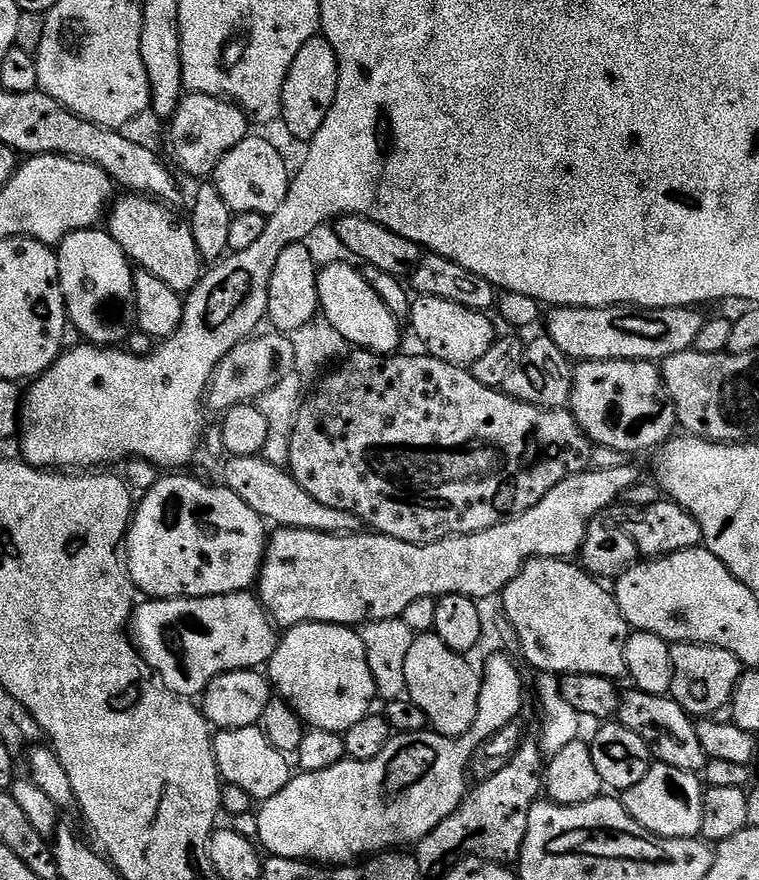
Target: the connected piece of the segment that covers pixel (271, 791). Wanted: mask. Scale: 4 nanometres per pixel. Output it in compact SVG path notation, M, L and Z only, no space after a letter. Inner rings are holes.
M263 727L225 728L217 731L212 741L212 749L221 781L246 790L246 794L250 794L253 801L263 802L274 798L278 790L282 790L292 781L294 768L289 757L272 745L270 738L266 738Z

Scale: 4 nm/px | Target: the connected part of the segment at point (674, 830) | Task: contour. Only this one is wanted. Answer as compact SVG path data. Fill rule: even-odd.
M659 762L653 763L650 770L646 770L646 778L634 786L630 786L622 793L624 808L646 830L650 830L655 836L666 838L686 838L687 840L700 836L702 830L702 802L704 801L705 785L701 777L694 772L678 770L678 766L666 766Z

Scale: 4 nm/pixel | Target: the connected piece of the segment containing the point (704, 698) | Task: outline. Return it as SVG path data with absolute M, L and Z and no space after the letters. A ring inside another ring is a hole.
M672 644L672 699L684 707L693 718L711 717L718 706L730 703L732 692L742 675L742 665L730 650L715 648L713 644Z

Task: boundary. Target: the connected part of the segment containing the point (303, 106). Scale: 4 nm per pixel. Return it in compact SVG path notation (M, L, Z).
M323 35L310 38L310 42L306 42L302 50L298 50L294 66L290 66L290 74L286 74L280 99L280 116L294 139L310 142L316 137L318 130L322 130L322 122L326 122L326 114L330 114L330 106L334 106L334 98L338 94L339 73L334 46L330 46Z

